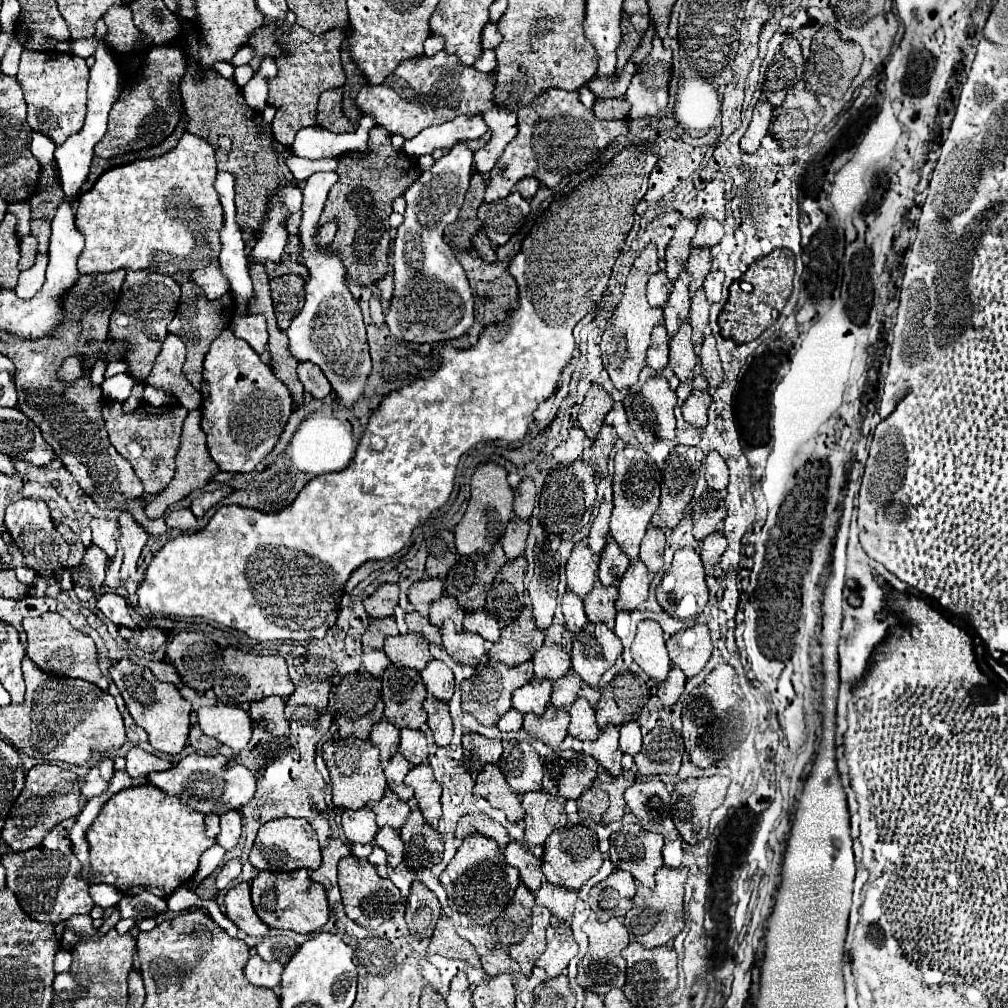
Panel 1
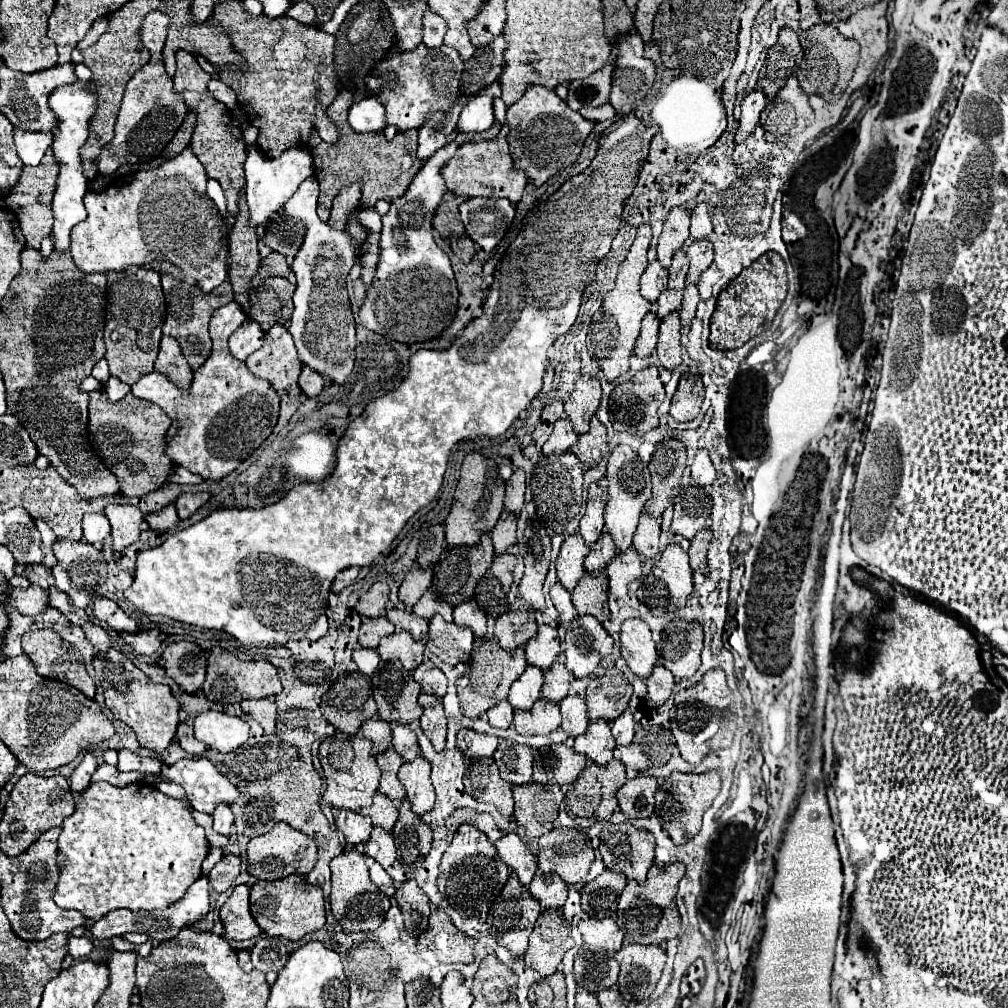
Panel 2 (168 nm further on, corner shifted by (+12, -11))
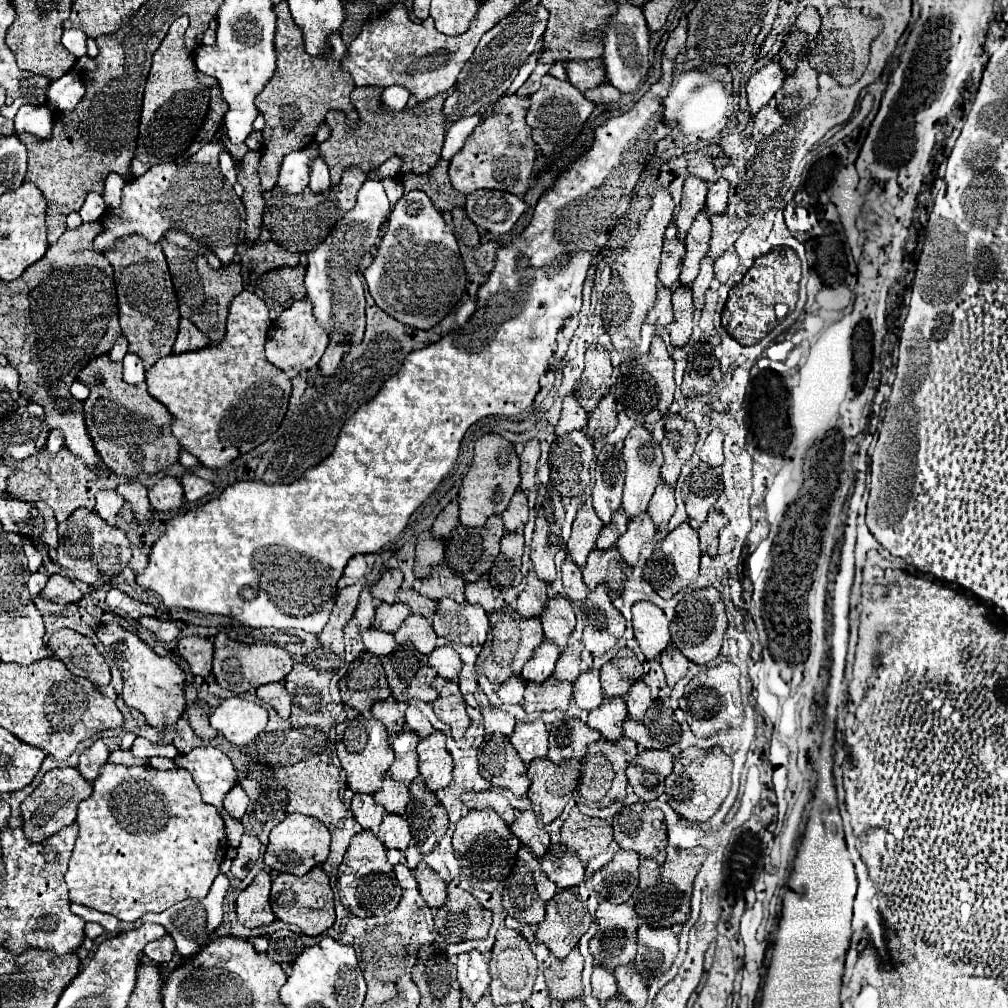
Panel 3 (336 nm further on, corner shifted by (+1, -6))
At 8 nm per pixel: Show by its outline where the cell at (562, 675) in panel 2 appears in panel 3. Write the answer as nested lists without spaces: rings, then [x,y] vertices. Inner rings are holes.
[[[570,638],[568,646],[562,650],[556,662],[556,672],[554,672],[556,680],[572,684],[580,676],[580,652],[582,652],[582,642]]]

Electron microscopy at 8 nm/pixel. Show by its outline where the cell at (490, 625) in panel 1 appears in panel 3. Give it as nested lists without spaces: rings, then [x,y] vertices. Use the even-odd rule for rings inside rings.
[[[478,580],[472,584],[466,584],[466,602],[468,604],[480,604],[486,612],[494,612],[494,592],[488,584],[488,580]]]

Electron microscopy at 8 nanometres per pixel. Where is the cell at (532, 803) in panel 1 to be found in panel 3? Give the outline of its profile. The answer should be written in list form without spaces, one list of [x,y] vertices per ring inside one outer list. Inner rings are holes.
[[[536,758],[528,766],[528,778],[532,782],[528,800],[540,806],[542,822],[550,824],[560,818],[566,802],[578,788],[580,762],[568,760],[564,764],[552,764],[546,758]]]

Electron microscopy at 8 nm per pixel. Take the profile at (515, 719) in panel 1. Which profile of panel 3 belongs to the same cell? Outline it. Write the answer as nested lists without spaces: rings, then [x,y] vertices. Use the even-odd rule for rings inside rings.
[[[512,678],[508,684],[498,686],[496,694],[504,704],[520,704],[522,696],[524,696],[524,682],[520,678]]]

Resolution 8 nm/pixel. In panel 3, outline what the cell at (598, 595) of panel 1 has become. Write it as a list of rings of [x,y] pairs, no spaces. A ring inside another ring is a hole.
[[[610,548],[604,552],[592,550],[588,556],[588,562],[582,570],[582,578],[584,578],[584,584],[588,586],[588,590],[596,588],[598,584],[606,584],[608,596],[612,600],[616,600],[624,590],[626,570],[628,570],[628,566],[624,564],[624,560],[620,558],[616,548]]]

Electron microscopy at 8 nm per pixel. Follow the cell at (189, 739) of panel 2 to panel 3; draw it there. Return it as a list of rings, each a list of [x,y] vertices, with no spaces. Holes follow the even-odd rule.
[[[196,700],[196,702],[188,704],[186,706],[186,716],[188,716],[188,722],[190,722],[192,730],[196,732],[196,736],[200,736],[202,740],[216,738],[216,730],[210,728],[210,724],[208,724],[210,706],[204,700]]]

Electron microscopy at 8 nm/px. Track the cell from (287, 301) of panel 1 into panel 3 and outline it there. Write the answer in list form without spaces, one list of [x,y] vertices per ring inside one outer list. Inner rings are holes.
[[[284,266],[272,272],[266,272],[258,280],[254,294],[266,302],[272,320],[276,320],[280,312],[290,308],[292,302],[306,298],[304,274],[306,274],[304,266],[296,266],[296,268]]]

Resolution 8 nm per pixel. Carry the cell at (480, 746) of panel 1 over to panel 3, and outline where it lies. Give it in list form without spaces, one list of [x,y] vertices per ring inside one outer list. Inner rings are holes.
[[[484,708],[482,710],[482,716],[484,716],[484,728],[488,734],[504,734],[504,736],[510,736],[514,732],[514,726],[516,726],[516,720],[514,716],[498,710],[498,708]]]

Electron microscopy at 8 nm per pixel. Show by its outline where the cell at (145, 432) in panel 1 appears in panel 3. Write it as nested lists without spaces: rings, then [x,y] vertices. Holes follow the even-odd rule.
[[[100,356],[94,358],[80,374],[78,380],[84,382],[90,388],[90,396],[86,398],[86,424],[88,424],[88,432],[96,444],[96,450],[100,454],[100,458],[104,460],[104,464],[116,472],[118,476],[136,476],[140,472],[144,474],[158,474],[162,470],[168,470],[170,466],[174,466],[180,458],[180,444],[176,442],[176,438],[172,436],[172,414],[168,412],[168,408],[158,402],[156,398],[152,398],[146,390],[146,384],[138,384],[138,386],[128,386],[122,380],[122,364],[114,364],[108,360],[108,356]]]

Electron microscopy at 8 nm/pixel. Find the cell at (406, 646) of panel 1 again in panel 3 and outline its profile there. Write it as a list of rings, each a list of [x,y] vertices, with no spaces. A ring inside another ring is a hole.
[[[410,614],[404,620],[404,624],[394,632],[394,638],[398,644],[404,644],[404,642],[414,644],[414,648],[426,656],[436,648],[436,640],[438,640],[430,618],[424,618],[418,614]]]

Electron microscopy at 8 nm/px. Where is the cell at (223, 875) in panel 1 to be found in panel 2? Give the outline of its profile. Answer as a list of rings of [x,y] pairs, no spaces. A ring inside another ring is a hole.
[[[227,853],[209,873],[209,883],[211,883],[213,891],[217,891],[217,893],[227,891],[233,885],[233,881],[237,879],[239,869],[241,869],[241,857]]]

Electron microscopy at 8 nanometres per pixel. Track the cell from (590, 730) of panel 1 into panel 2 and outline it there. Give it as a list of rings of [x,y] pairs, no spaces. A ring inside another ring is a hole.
[[[567,695],[559,705],[561,705],[561,715],[563,715],[561,729],[573,737],[585,733],[585,729],[589,727],[585,699],[581,695]]]

